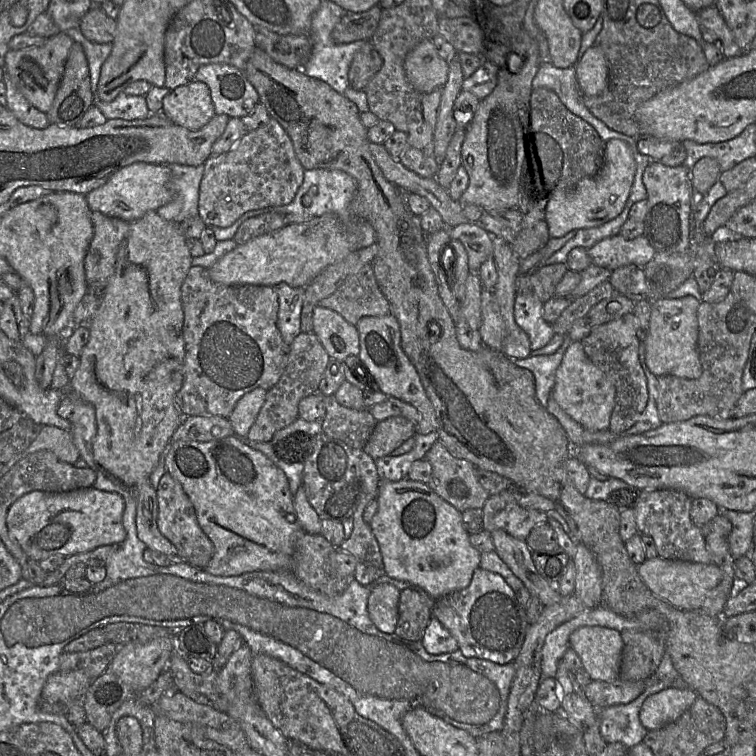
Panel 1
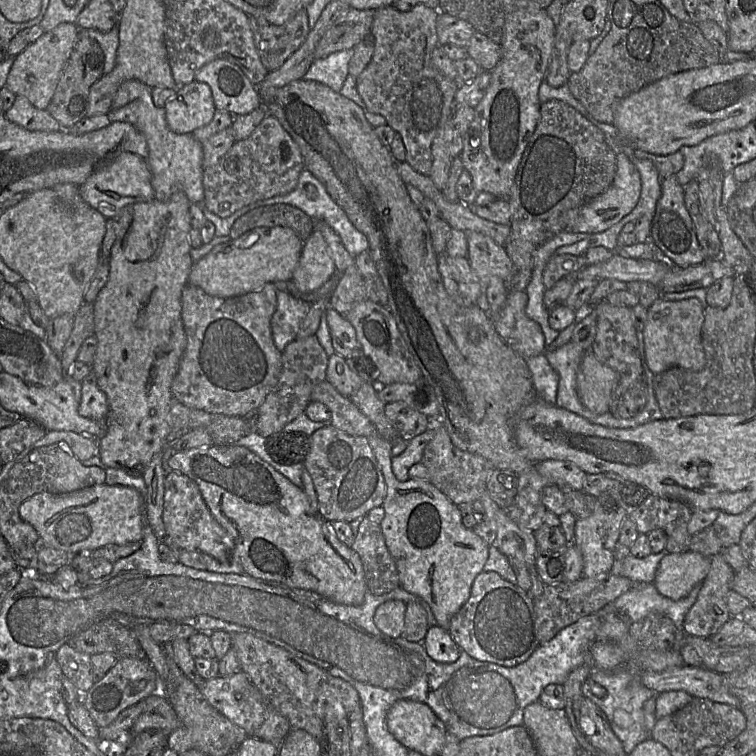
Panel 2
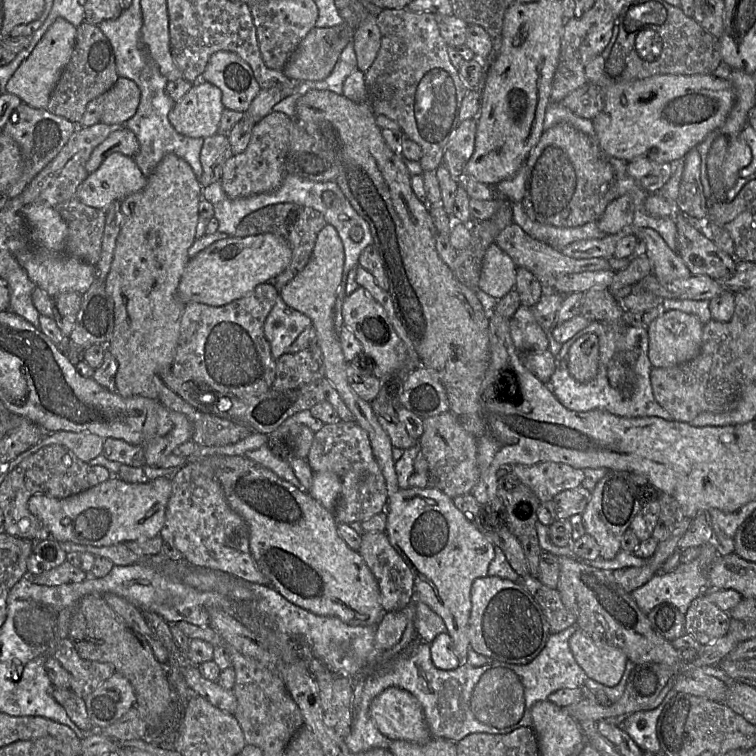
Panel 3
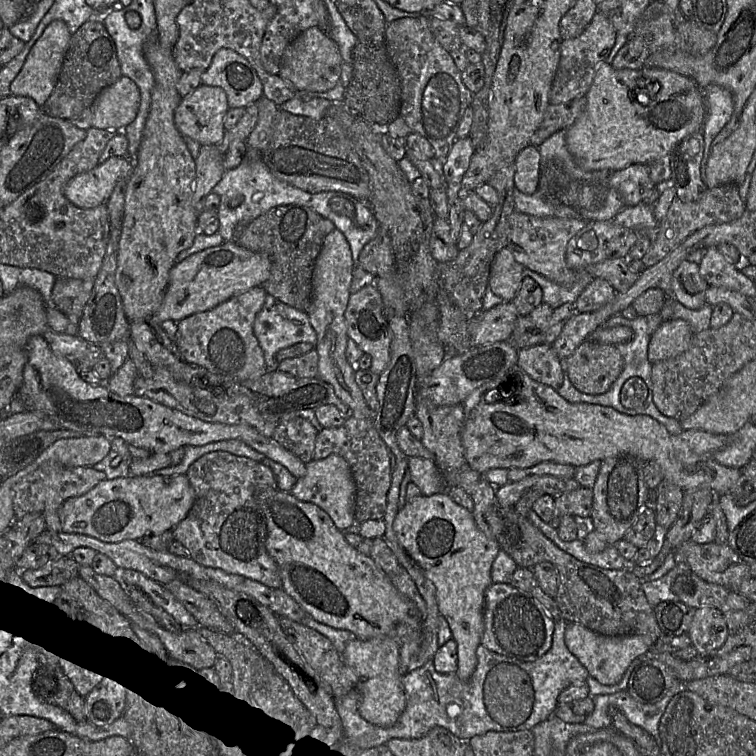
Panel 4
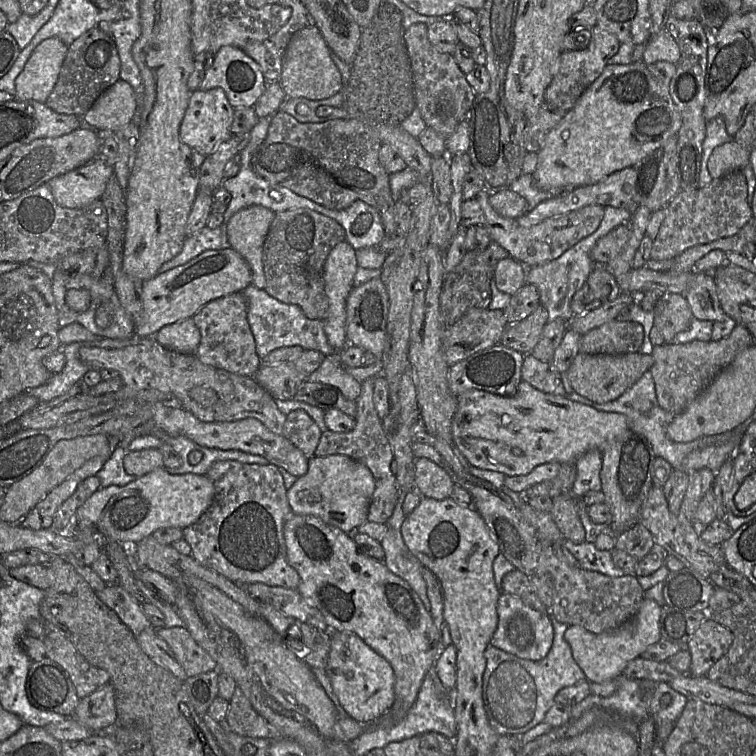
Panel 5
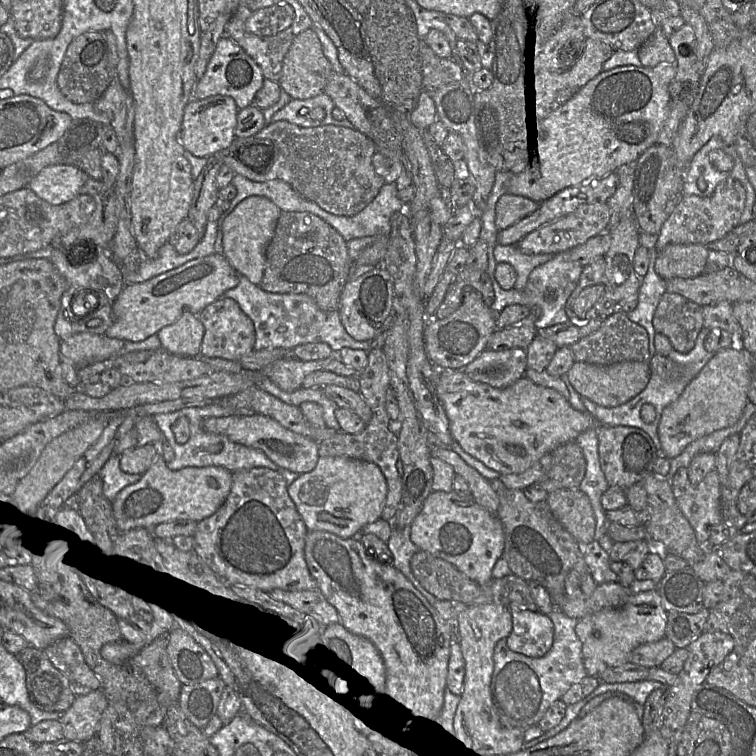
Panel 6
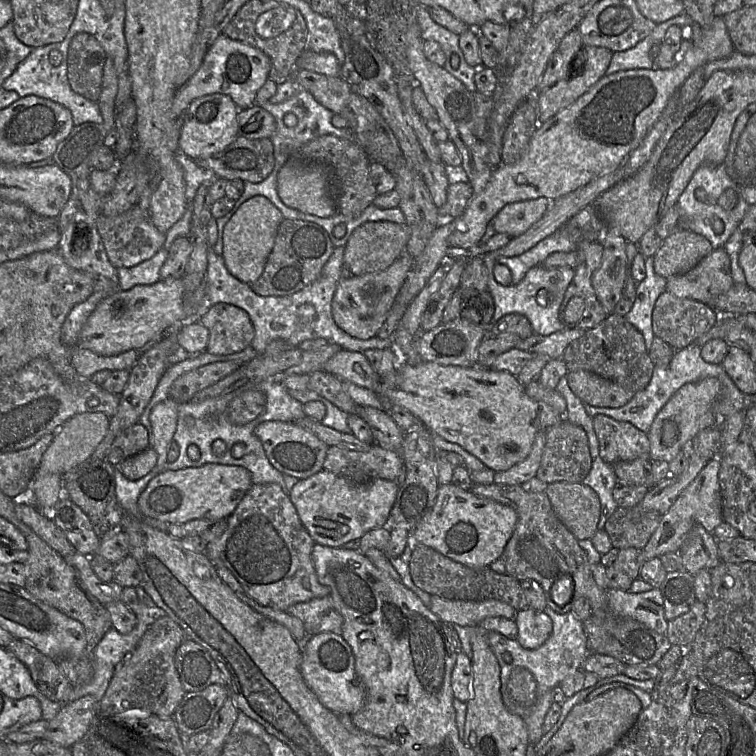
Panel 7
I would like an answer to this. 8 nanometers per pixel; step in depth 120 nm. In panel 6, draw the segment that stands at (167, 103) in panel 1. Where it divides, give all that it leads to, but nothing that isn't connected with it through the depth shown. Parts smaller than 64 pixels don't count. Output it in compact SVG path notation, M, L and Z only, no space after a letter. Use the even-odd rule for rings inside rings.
M214 95L204 99L190 99L184 109L180 131L184 149L196 157L208 157L228 148L236 138L238 110L230 96Z

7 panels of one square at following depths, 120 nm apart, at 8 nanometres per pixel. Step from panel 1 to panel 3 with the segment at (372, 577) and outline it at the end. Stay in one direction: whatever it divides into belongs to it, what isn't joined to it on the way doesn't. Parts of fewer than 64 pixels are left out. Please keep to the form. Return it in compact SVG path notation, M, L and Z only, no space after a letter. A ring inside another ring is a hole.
M363 532L358 550L377 580L384 612L403 610L413 601L414 572L391 545L386 532Z

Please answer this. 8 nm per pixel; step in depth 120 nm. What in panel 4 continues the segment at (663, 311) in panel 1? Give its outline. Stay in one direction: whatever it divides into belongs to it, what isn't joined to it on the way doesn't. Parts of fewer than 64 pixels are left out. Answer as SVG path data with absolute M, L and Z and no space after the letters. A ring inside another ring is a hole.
M683 319L663 321L650 337L649 362L653 364L683 353L688 349L693 336L690 325Z

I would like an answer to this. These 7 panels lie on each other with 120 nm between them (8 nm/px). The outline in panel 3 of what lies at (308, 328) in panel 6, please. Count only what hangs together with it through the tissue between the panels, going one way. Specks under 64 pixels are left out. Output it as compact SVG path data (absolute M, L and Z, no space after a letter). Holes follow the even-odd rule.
M278 296L264 323L264 335L270 344L273 358L277 361L312 321L301 312L289 307Z

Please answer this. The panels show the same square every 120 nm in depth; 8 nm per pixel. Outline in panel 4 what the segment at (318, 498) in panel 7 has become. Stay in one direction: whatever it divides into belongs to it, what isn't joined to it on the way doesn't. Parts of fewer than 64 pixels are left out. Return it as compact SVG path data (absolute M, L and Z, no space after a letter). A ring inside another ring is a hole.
M337 454L306 464L306 473L297 479L290 493L298 500L310 502L323 509L335 526L343 531L355 523L356 485L347 461Z

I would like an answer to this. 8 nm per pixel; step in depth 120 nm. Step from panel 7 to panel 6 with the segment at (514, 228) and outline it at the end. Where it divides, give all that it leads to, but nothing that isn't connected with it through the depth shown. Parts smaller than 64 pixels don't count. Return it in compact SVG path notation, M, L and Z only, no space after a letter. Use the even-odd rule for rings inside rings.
M510 193L502 195L496 205L495 224L506 229L538 209L541 202Z

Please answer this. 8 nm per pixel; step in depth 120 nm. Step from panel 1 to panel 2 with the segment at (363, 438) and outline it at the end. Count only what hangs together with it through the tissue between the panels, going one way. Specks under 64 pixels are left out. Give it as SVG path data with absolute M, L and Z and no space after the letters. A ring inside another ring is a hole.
M328 381L316 385L310 396L311 401L324 404L331 412L329 424L352 436L369 438L376 433L375 427L353 402L340 394Z

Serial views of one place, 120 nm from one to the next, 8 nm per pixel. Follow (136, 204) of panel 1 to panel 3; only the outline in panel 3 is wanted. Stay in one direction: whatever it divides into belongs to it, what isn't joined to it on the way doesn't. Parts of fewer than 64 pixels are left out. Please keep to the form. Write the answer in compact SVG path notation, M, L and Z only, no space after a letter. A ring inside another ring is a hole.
M121 153L109 155L97 170L90 173L77 188L77 197L85 205L104 210L114 202L122 201L127 196L142 190L147 184L133 157Z

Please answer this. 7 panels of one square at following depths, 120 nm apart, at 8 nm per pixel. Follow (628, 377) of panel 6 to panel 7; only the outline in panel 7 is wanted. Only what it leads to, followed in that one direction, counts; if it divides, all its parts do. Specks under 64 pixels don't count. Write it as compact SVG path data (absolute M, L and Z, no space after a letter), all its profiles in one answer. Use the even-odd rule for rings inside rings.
M587 370L567 373L572 391L584 402L593 406L617 408L627 404L636 392Z

